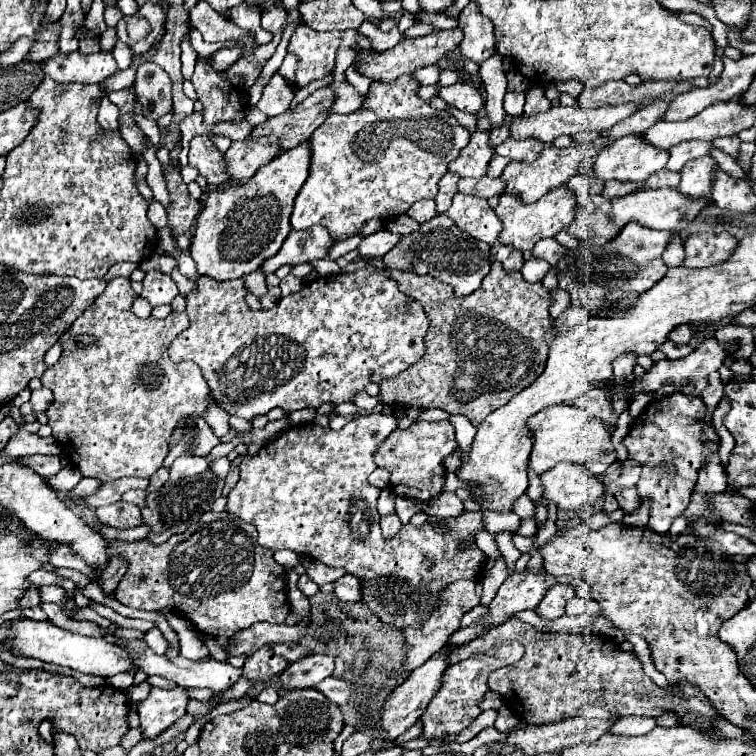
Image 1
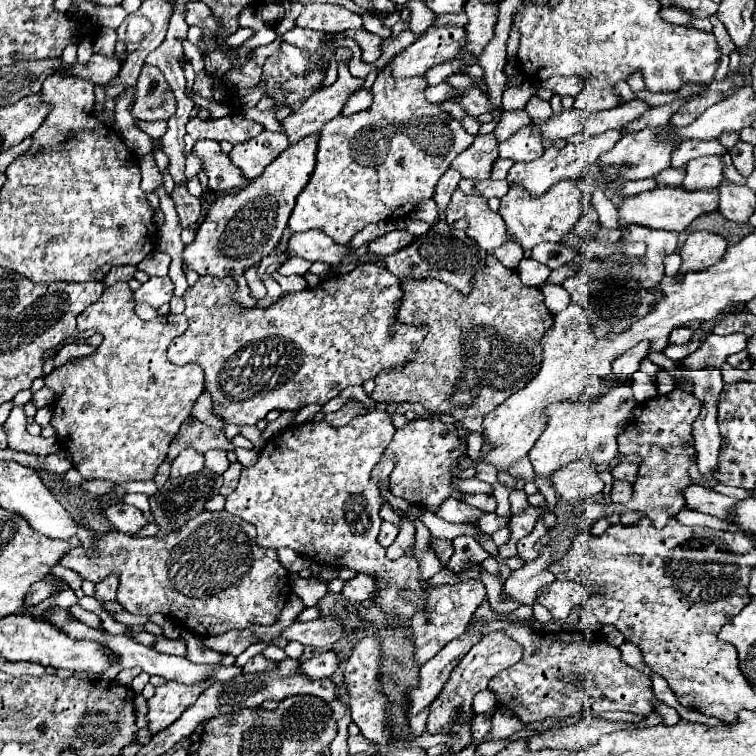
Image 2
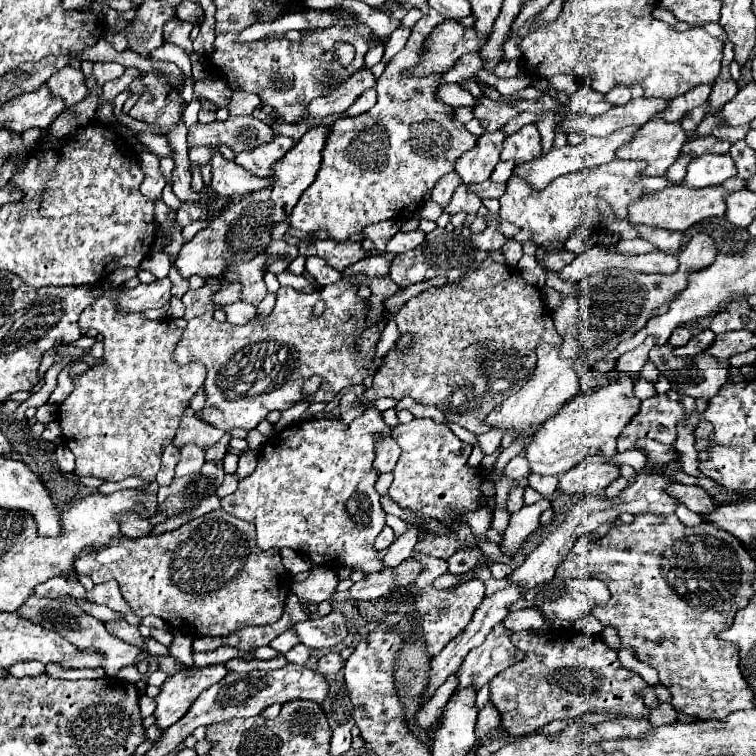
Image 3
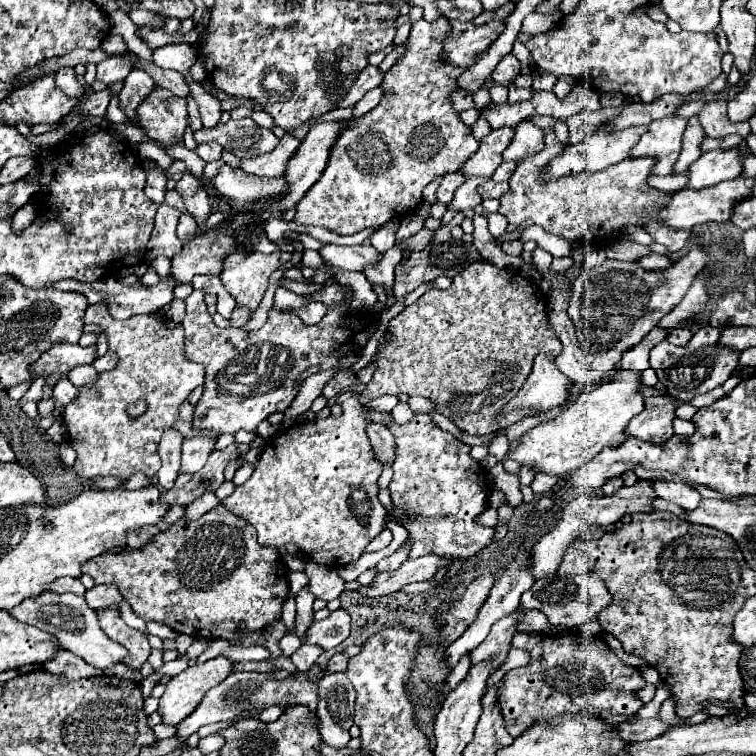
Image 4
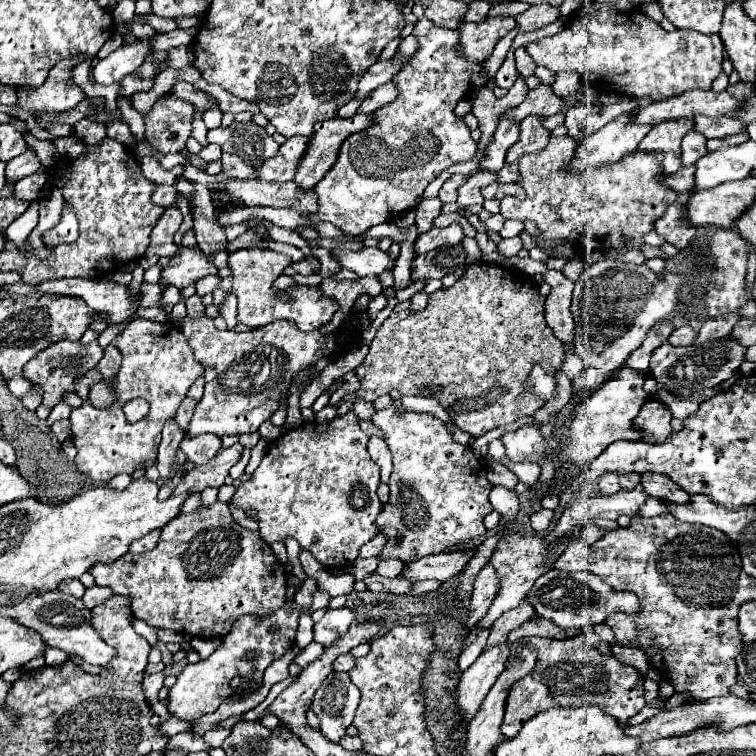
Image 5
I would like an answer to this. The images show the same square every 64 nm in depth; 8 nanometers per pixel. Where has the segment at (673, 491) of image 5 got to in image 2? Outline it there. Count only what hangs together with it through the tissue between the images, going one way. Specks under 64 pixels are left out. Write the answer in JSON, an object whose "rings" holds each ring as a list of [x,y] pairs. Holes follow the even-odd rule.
{"rings":[[[698,484],[688,486],[684,490],[684,498],[686,498],[686,508],[698,510],[704,514],[712,514],[716,518],[726,518],[726,510],[730,510],[730,506],[734,506],[734,502],[736,502],[736,498],[722,496],[714,490],[702,488]]]}

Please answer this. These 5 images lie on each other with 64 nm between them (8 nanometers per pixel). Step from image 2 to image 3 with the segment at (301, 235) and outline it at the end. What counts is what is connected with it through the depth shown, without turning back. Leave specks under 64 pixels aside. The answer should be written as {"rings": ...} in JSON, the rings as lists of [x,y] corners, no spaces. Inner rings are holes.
{"rings":[[[314,236],[310,240],[300,240],[298,252],[306,258],[308,256],[320,256],[334,270],[344,270],[346,266],[350,266],[350,264],[354,264],[366,256],[360,242],[334,242],[332,238],[320,240]]]}

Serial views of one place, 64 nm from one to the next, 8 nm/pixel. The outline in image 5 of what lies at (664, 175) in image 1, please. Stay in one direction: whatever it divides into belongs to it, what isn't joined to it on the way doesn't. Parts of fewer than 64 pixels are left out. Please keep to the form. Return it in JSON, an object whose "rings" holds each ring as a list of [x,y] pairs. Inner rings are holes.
{"rings":[[[694,128],[690,130],[690,134],[686,134],[686,138],[682,140],[682,166],[692,166],[698,158],[702,158],[706,154],[706,138]]]}

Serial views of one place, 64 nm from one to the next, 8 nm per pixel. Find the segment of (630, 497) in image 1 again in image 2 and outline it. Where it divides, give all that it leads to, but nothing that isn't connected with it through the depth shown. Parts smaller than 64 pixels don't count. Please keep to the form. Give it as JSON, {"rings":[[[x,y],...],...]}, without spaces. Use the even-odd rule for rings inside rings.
{"rings":[[[622,480],[622,482],[614,482],[610,498],[612,498],[612,502],[618,502],[618,504],[626,504],[626,502],[630,502],[630,494],[632,494],[632,484]]]}

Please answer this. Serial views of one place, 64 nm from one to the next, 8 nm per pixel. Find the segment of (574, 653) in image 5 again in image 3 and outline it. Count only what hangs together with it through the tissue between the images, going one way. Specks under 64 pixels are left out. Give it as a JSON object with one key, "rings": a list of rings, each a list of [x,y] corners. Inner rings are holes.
{"rings":[[[512,632],[512,642],[524,652],[524,658],[490,680],[492,704],[502,714],[508,734],[534,732],[552,720],[576,718],[588,712],[644,716],[646,704],[642,692],[648,684],[638,674],[634,678],[634,672],[618,662],[618,652],[606,646],[600,636],[580,640]]]}

